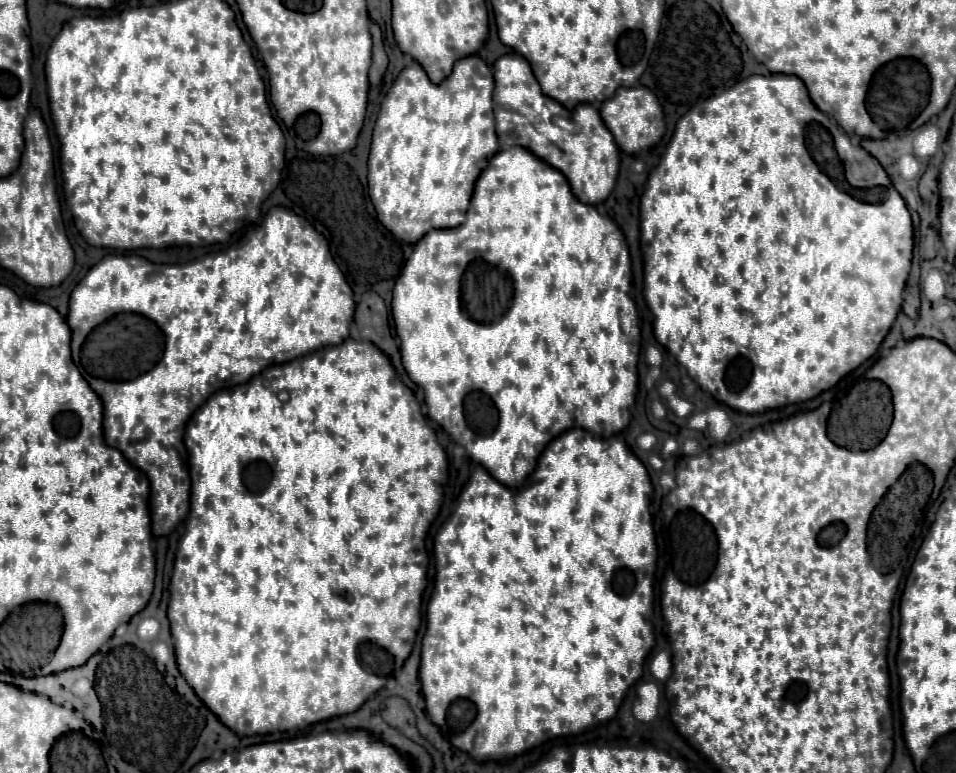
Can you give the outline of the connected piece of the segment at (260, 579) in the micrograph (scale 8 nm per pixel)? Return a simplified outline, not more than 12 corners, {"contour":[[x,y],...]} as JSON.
{"contour":[[345,339],[189,419],[167,607],[237,735],[413,651],[445,451]]}

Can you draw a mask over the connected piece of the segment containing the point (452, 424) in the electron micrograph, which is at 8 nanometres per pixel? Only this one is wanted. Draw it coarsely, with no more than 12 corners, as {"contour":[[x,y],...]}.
{"contour":[[523,147],[391,313],[427,415],[505,487],[629,423],[619,227]]}

